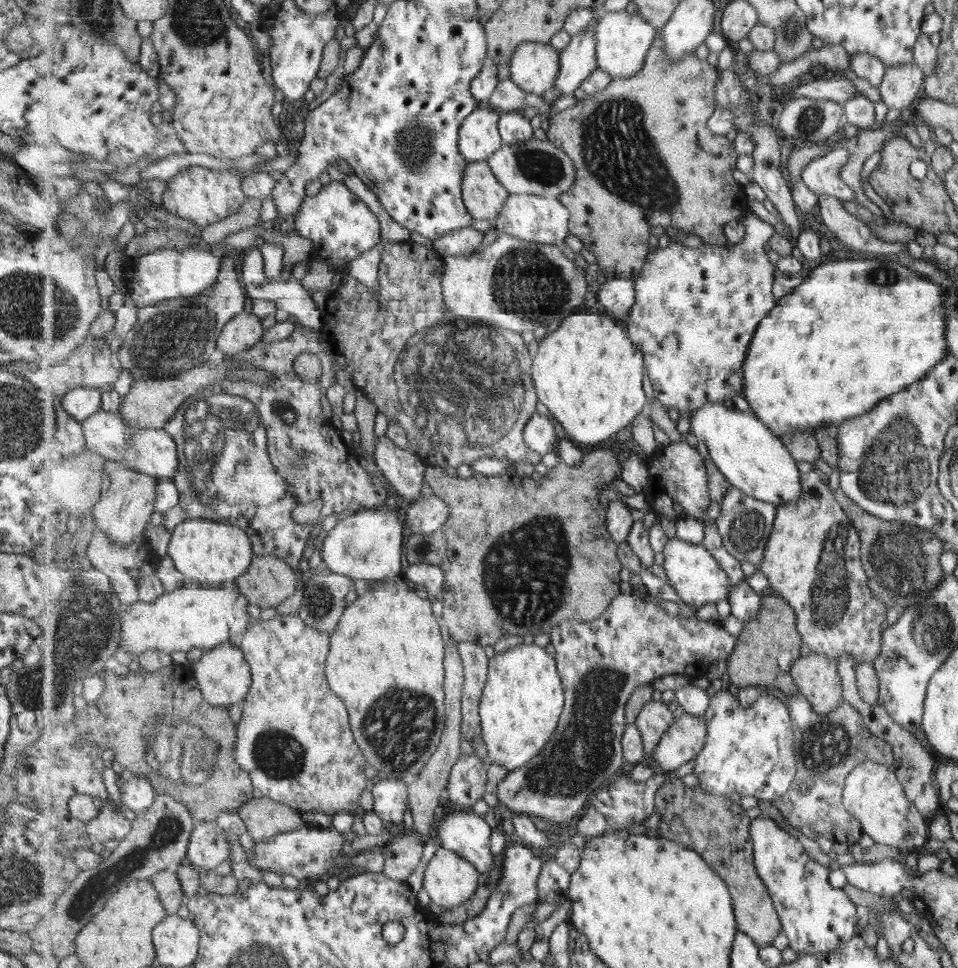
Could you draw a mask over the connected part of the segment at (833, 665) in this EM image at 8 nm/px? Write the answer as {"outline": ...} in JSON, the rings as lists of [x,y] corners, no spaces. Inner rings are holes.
{"outline":[[[811,652],[809,655],[801,656],[794,662],[792,676],[801,694],[808,698],[815,712],[829,714],[843,702],[843,684],[838,662],[829,658],[827,654]]]}

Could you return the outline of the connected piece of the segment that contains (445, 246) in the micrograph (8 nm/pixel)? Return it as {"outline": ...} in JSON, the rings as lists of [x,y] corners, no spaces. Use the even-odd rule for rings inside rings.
{"outline":[[[475,227],[454,230],[433,242],[434,249],[445,255],[473,255],[481,250],[484,232]]]}

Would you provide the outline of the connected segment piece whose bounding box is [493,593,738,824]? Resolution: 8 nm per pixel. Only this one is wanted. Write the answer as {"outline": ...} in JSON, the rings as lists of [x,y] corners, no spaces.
{"outline":[[[631,593],[615,597],[610,608],[595,622],[575,622],[575,619],[571,619],[555,626],[551,632],[551,643],[556,651],[558,670],[566,691],[566,709],[546,748],[527,765],[508,771],[505,778],[493,788],[493,793],[503,806],[519,814],[540,817],[549,824],[571,820],[585,808],[589,796],[595,790],[605,788],[605,782],[613,781],[615,774],[625,764],[621,738],[628,725],[626,706],[634,692],[665,674],[687,673],[690,679],[705,675],[715,660],[727,660],[731,656],[737,641],[738,637],[718,621],[700,621],[680,614],[672,616],[663,608]]]}

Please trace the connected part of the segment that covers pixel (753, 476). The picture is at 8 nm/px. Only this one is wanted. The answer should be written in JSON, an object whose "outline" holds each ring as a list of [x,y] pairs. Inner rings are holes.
{"outline":[[[711,404],[701,406],[693,411],[690,418],[690,434],[694,440],[703,441],[712,457],[714,464],[720,469],[720,472],[737,488],[757,498],[763,502],[771,502],[775,506],[783,506],[789,502],[797,502],[803,494],[802,474],[797,468],[797,461],[790,454],[786,443],[782,441],[781,436],[775,435],[767,423],[763,423],[753,412],[742,412],[737,409],[725,407],[720,404]]]}

